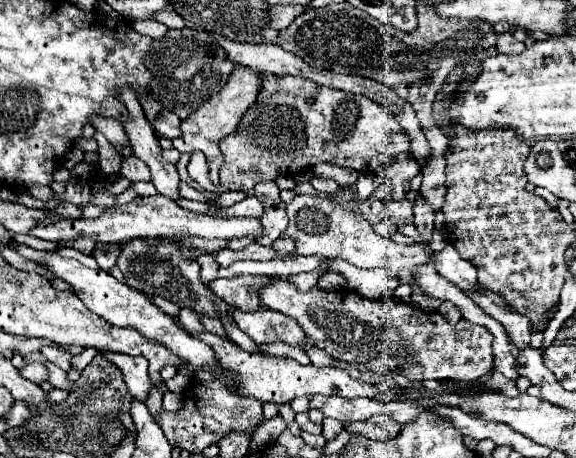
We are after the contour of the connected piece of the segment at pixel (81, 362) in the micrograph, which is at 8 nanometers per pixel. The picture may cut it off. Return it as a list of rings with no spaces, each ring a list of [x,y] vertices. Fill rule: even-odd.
[[[86,347],[80,355],[72,357],[72,370],[67,373],[67,377],[71,382],[76,382],[84,368],[92,361],[92,359],[98,354],[98,350],[93,347]]]

